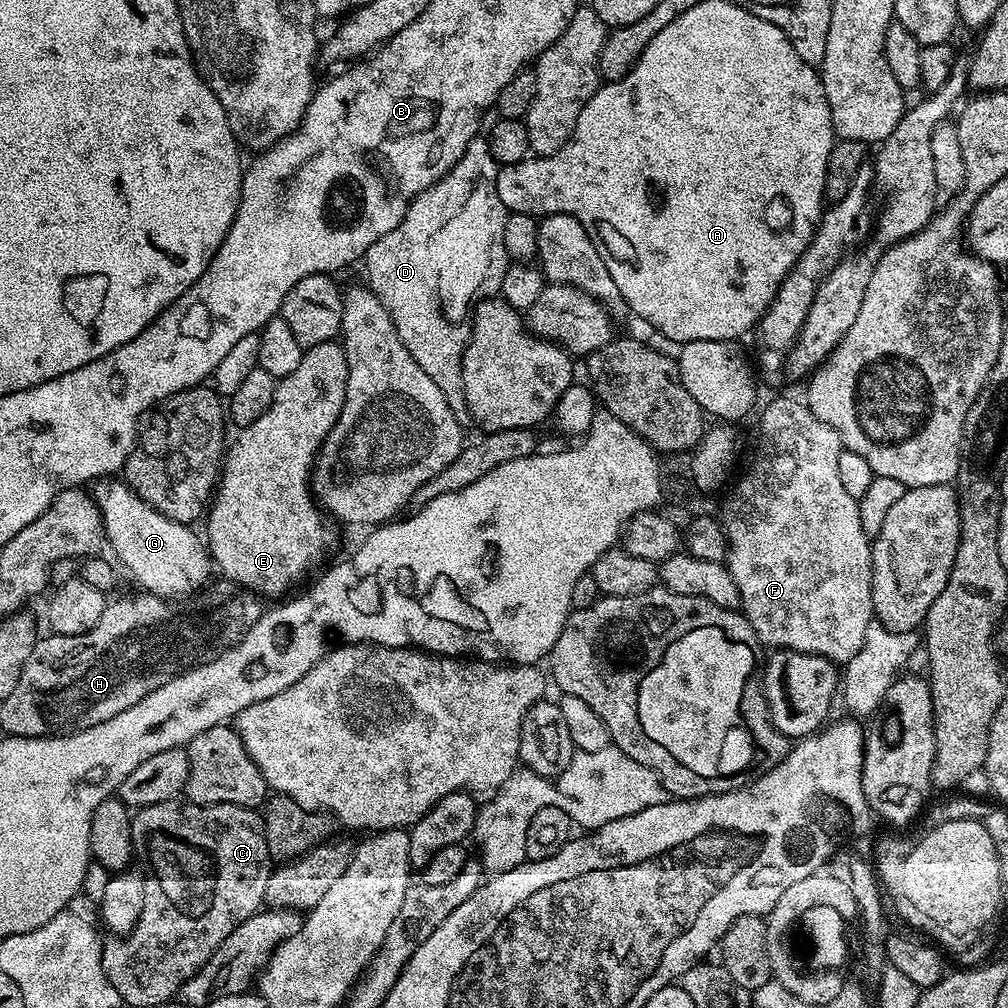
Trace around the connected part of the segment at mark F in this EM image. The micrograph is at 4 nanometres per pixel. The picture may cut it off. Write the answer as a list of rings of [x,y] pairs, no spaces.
[[[780,396],[772,400],[764,408],[760,416],[760,449],[756,452],[756,461],[752,469],[736,484],[736,489],[724,500],[724,509],[718,512],[718,519],[724,526],[728,539],[728,555],[726,563],[734,578],[734,586],[738,586],[740,608],[742,614],[756,631],[756,637],[761,645],[772,650],[787,650],[789,652],[805,652],[815,656],[824,656],[837,666],[844,666],[847,661],[858,653],[866,637],[867,627],[874,617],[872,615],[872,545],[869,536],[862,530],[860,505],[845,488],[838,475],[838,454],[842,445],[838,434],[826,426],[826,422],[818,422],[803,399],[791,400],[788,396]]]

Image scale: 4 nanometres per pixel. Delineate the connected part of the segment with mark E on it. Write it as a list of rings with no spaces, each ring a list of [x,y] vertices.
[[[336,340],[322,342],[305,351],[302,362],[298,362],[293,373],[277,379],[274,402],[270,402],[266,414],[262,414],[258,422],[235,433],[236,441],[233,444],[231,441],[223,457],[222,475],[206,512],[206,547],[211,563],[220,567],[219,575],[223,579],[233,580],[261,598],[283,597],[293,591],[291,588],[323,558],[324,552],[335,546],[337,525],[314,501],[310,481],[316,455],[342,414],[347,381],[348,367],[343,347]]]

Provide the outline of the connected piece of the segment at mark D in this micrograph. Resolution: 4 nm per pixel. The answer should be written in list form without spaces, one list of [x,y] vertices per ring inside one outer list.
[[[477,138],[472,140],[468,143],[466,154],[462,154],[460,161],[438,183],[413,198],[412,205],[406,210],[402,222],[398,222],[398,226],[394,226],[394,230],[390,230],[390,234],[382,234],[382,238],[378,238],[378,242],[374,242],[374,246],[370,246],[368,253],[362,257],[364,272],[368,275],[367,287],[371,288],[373,294],[380,299],[382,306],[386,306],[386,310],[394,322],[394,330],[398,330],[398,338],[402,338],[406,350],[410,350],[410,358],[414,358],[414,362],[418,362],[418,366],[422,366],[422,370],[426,370],[426,374],[433,380],[434,386],[438,386],[438,390],[442,390],[454,418],[462,426],[467,425],[470,420],[468,404],[464,400],[464,387],[462,386],[462,358],[472,333],[472,317],[468,314],[468,300],[472,300],[472,292],[476,292],[476,284],[488,284],[488,288],[494,288],[499,293],[502,278],[510,263],[508,251],[504,245],[504,227],[510,213],[508,209],[502,206],[502,198],[498,198],[498,190],[496,189],[497,167],[496,159],[493,158],[488,149],[487,139]]]

